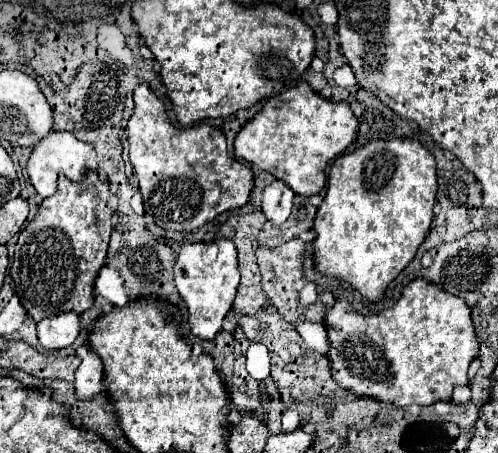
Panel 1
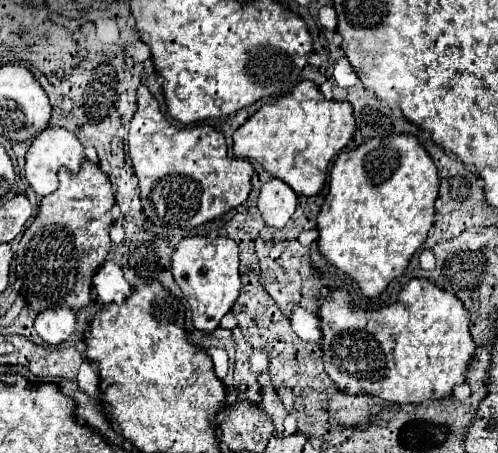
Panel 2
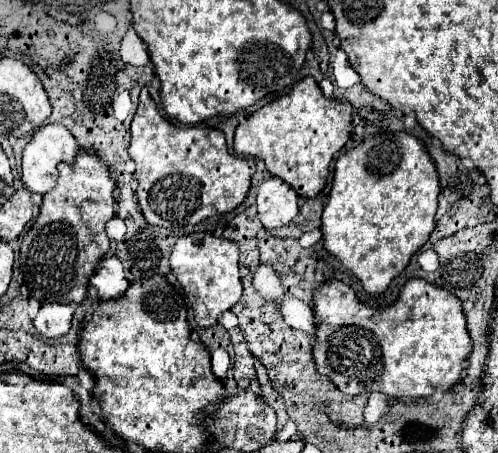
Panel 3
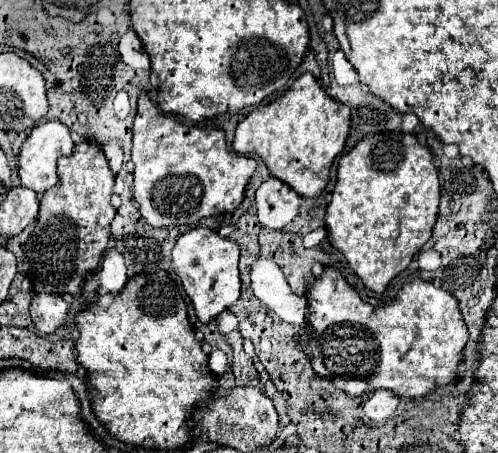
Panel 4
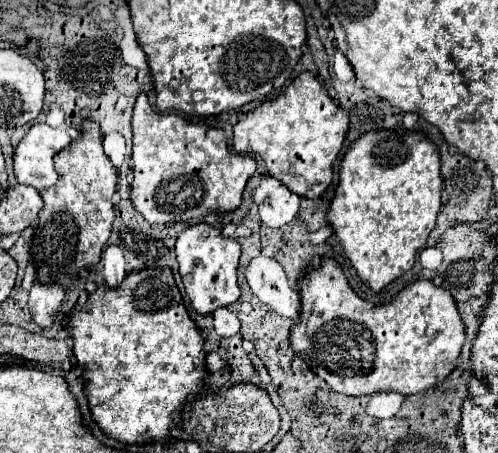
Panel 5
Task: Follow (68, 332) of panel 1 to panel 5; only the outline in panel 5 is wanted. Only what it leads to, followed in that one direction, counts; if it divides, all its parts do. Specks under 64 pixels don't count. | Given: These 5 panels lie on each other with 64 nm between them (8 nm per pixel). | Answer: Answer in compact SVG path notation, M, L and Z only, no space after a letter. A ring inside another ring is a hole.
M34 282L28 294L28 306L30 306L34 322L40 328L52 326L58 310L62 308L62 300L64 300L64 290L56 288L56 284L46 286L46 284Z

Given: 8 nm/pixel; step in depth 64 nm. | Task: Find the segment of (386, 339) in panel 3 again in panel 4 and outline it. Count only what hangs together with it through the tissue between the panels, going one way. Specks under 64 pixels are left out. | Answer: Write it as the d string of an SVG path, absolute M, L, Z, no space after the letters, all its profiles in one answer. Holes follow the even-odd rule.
M324 268L312 288L308 288L306 300L308 334L300 336L300 346L308 354L314 372L328 378L334 388L346 392L348 396L362 396L384 388L402 398L420 398L436 386L450 384L456 378L462 348L468 342L468 330L462 320L458 300L450 292L436 288L432 282L416 278L400 288L392 304L370 306L354 292L336 268Z

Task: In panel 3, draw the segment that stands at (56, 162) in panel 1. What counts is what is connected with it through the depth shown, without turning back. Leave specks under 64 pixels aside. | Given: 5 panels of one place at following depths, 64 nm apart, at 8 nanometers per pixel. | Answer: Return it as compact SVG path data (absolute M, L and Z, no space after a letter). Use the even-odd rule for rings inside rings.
M46 124L38 128L32 140L26 144L22 152L22 182L30 192L46 194L56 186L56 166L58 162L72 162L76 152L80 150L76 138L62 124Z

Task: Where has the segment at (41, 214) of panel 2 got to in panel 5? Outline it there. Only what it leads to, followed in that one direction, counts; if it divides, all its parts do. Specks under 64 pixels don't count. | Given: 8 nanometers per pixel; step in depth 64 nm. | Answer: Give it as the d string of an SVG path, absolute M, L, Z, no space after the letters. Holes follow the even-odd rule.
M84 120L80 136L66 150L60 150L54 162L60 178L52 188L42 192L44 208L40 210L40 224L34 230L32 252L38 282L70 288L78 280L80 268L90 268L100 262L100 254L110 238L114 222L112 194L116 192L118 170L104 154L100 126L92 120Z

